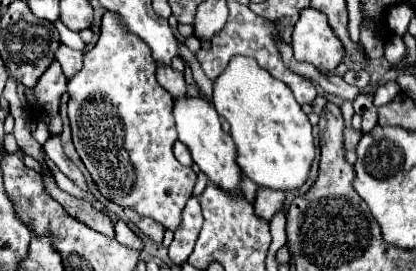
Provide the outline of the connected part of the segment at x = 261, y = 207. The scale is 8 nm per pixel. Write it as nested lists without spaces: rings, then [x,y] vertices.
[[[258,187],[256,199],[254,199],[254,209],[256,215],[262,219],[270,221],[272,215],[284,205],[284,193],[282,191],[270,191],[268,187]]]

